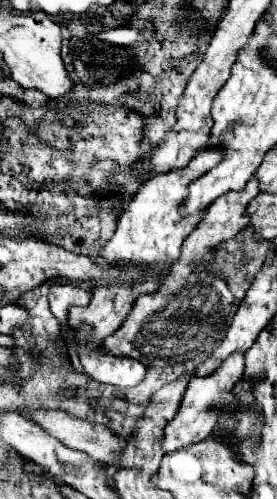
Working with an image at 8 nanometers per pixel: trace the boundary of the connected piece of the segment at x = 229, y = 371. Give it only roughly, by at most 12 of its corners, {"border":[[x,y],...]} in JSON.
{"border":[[231,355],[213,375],[191,377],[161,451],[201,443],[245,369]]}

